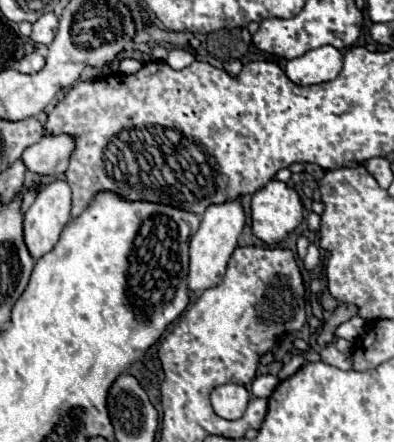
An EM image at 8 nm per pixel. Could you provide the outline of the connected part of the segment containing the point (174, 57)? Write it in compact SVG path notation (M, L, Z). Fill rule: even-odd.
M171 50L169 56L167 56L167 64L169 64L173 70L183 70L183 68L187 68L193 60L195 60L193 54L189 54L187 50Z

